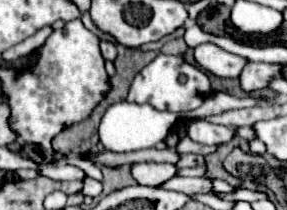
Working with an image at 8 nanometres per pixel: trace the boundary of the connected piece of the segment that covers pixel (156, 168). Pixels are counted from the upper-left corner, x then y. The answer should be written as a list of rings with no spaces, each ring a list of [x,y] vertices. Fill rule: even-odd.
[[[137,163],[131,173],[139,185],[161,185],[177,175],[177,167],[169,163]]]

